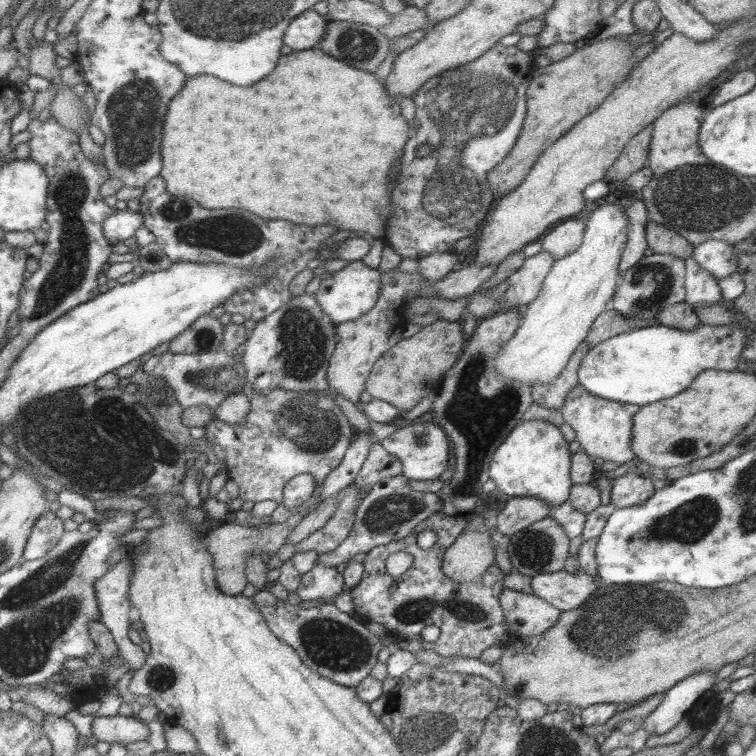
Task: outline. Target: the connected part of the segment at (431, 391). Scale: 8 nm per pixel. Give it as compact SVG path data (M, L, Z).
M438 318L433 323L422 326L411 337L402 338L395 343L373 363L364 384L365 392L395 408L411 410L425 396L433 396L437 392L445 372L458 360L465 344L463 340L464 333L456 322Z

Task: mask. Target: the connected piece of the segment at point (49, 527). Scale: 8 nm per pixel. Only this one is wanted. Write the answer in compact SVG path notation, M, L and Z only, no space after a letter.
M48 510L37 516L24 544L22 559L29 561L41 558L62 537L62 521L53 513Z

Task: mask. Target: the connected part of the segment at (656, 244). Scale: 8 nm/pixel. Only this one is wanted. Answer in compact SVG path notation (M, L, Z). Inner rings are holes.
M648 219L645 223L646 244L654 253L672 254L674 257L685 260L691 257L693 245L675 234L672 230L657 224L654 220Z

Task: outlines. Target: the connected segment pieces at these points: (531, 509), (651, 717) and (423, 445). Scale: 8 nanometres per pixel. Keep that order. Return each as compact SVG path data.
M508 498L494 527L501 535L518 533L522 528L548 517L549 506L539 498Z
M711 671L690 674L676 682L664 692L660 704L641 720L641 728L649 737L671 730L705 690L714 688L714 682L715 673Z
M413 421L406 426L395 429L393 434L379 440L379 444L389 455L397 458L402 465L401 474L409 480L437 479L452 462L451 445L445 431L439 425L431 422Z

